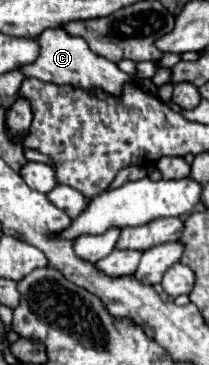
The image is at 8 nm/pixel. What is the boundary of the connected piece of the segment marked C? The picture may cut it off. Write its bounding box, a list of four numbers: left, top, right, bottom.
[20,28,134,98]

